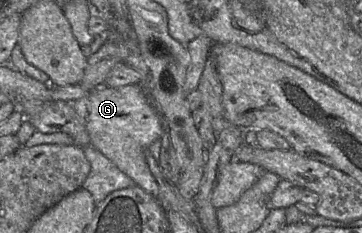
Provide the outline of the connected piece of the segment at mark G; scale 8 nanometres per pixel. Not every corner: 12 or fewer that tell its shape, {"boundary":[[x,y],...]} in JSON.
{"boundary":[[141,86],[70,103],[90,145],[158,198],[145,150],[164,126]]}

